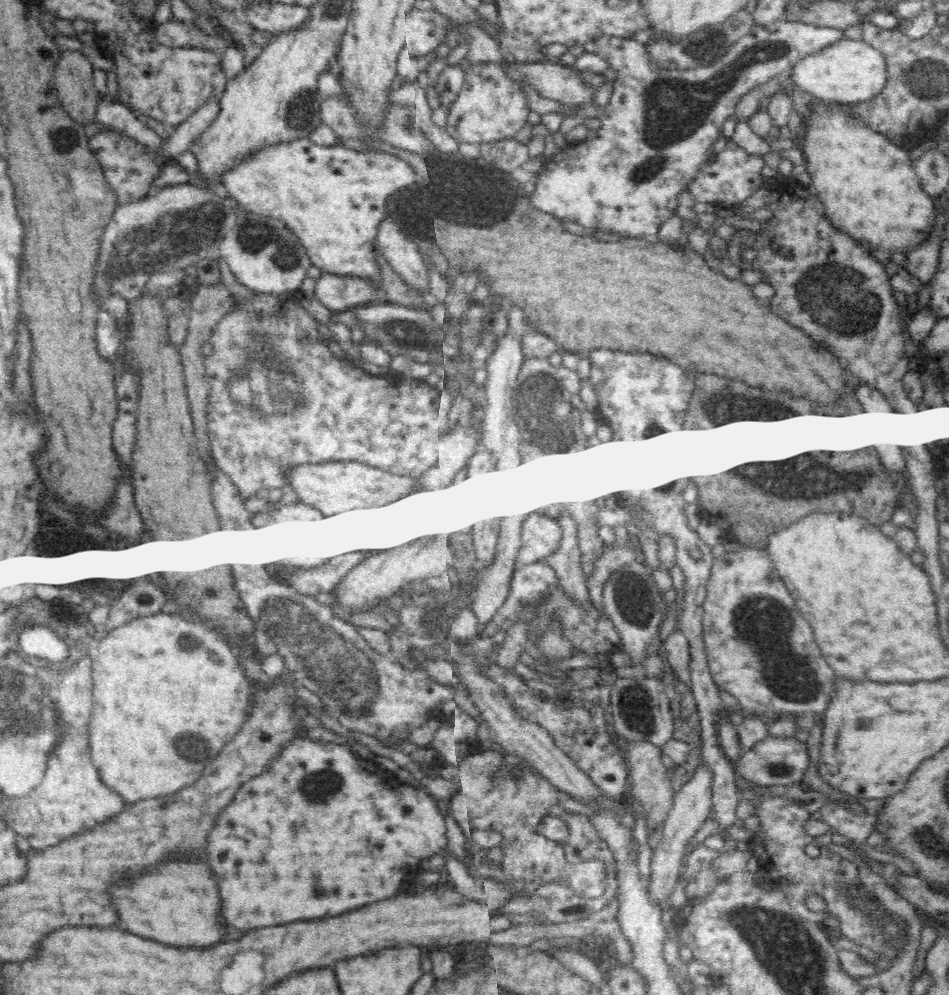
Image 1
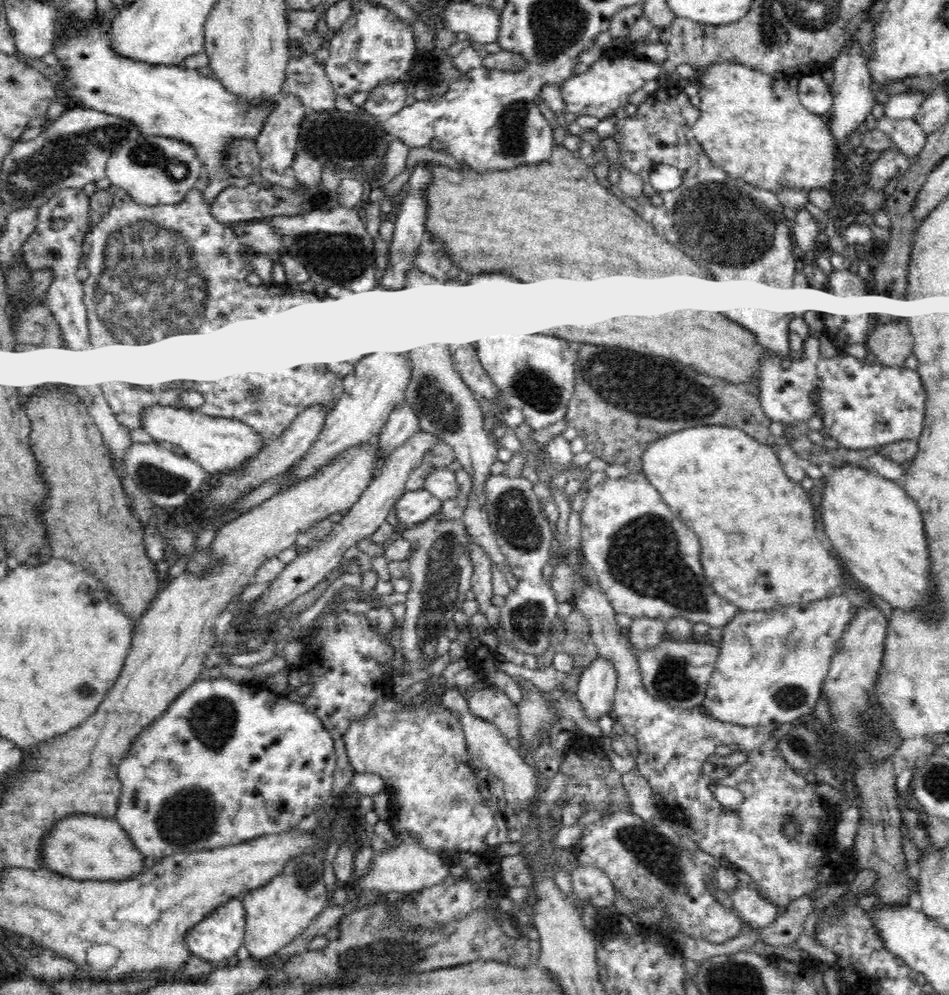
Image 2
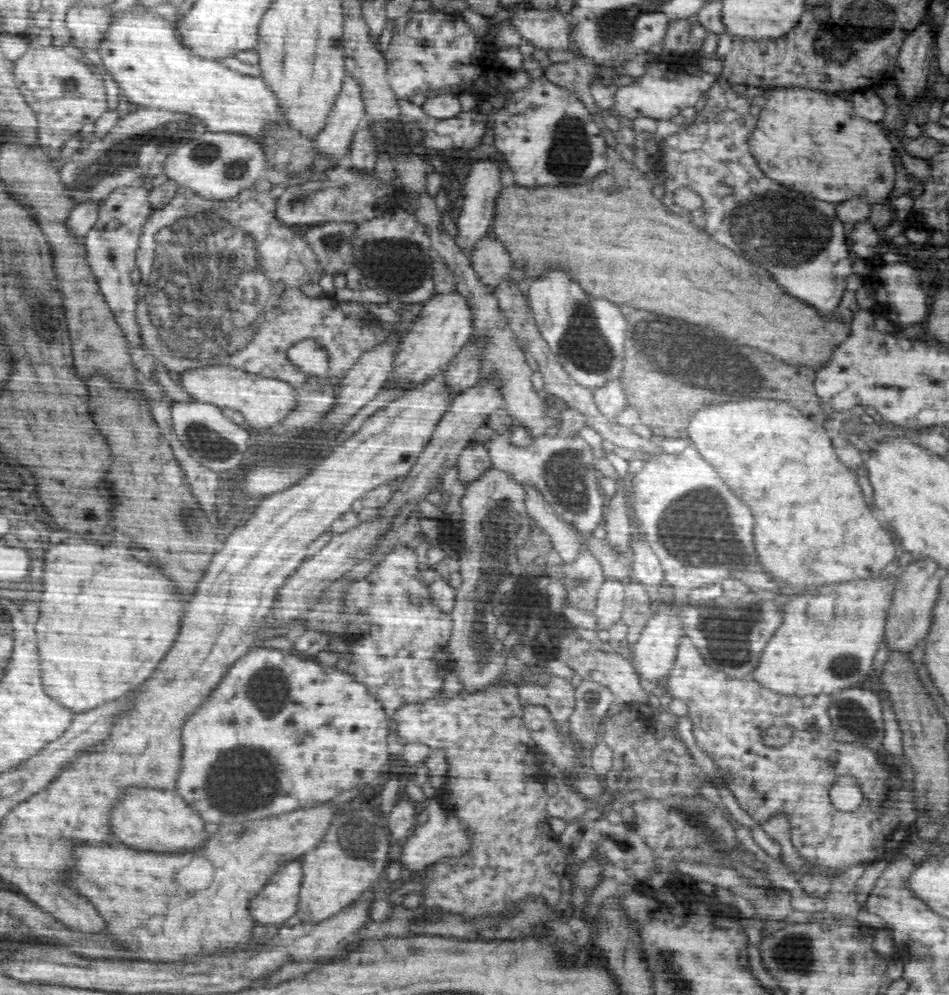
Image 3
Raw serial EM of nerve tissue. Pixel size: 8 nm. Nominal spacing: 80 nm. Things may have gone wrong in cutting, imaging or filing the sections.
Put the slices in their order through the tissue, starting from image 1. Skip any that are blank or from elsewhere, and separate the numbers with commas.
1, 2, 3

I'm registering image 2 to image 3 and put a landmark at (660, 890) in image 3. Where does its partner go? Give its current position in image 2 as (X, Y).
(606, 912)

